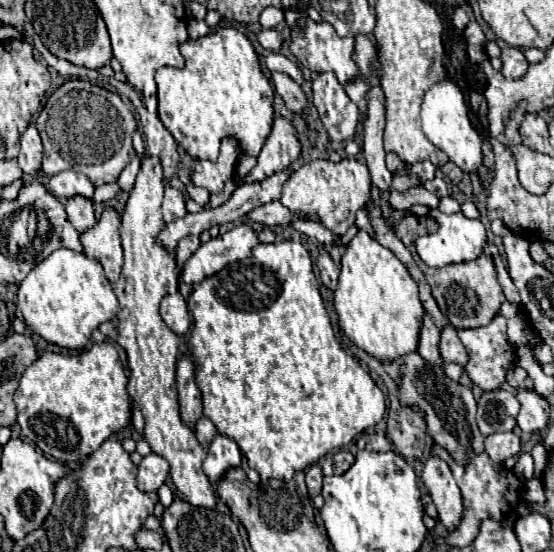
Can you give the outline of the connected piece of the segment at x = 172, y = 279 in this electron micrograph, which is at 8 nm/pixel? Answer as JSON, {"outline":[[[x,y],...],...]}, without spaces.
{"outline":[[[156,156],[142,158],[142,166],[134,184],[134,190],[128,196],[126,208],[122,212],[120,240],[124,248],[124,266],[122,276],[114,284],[114,294],[120,300],[120,312],[116,318],[104,322],[100,332],[108,338],[114,338],[128,354],[130,382],[128,394],[134,404],[144,414],[144,438],[150,444],[152,452],[160,454],[170,464],[170,474],[174,486],[188,498],[192,506],[216,508],[216,496],[208,476],[202,470],[206,450],[196,440],[194,432],[182,424],[178,410],[178,392],[176,392],[176,360],[180,352],[178,336],[164,324],[160,316],[160,300],[166,294],[178,291],[176,258],[158,242],[158,234],[166,228],[160,204],[164,194],[164,170],[162,162]]]}

